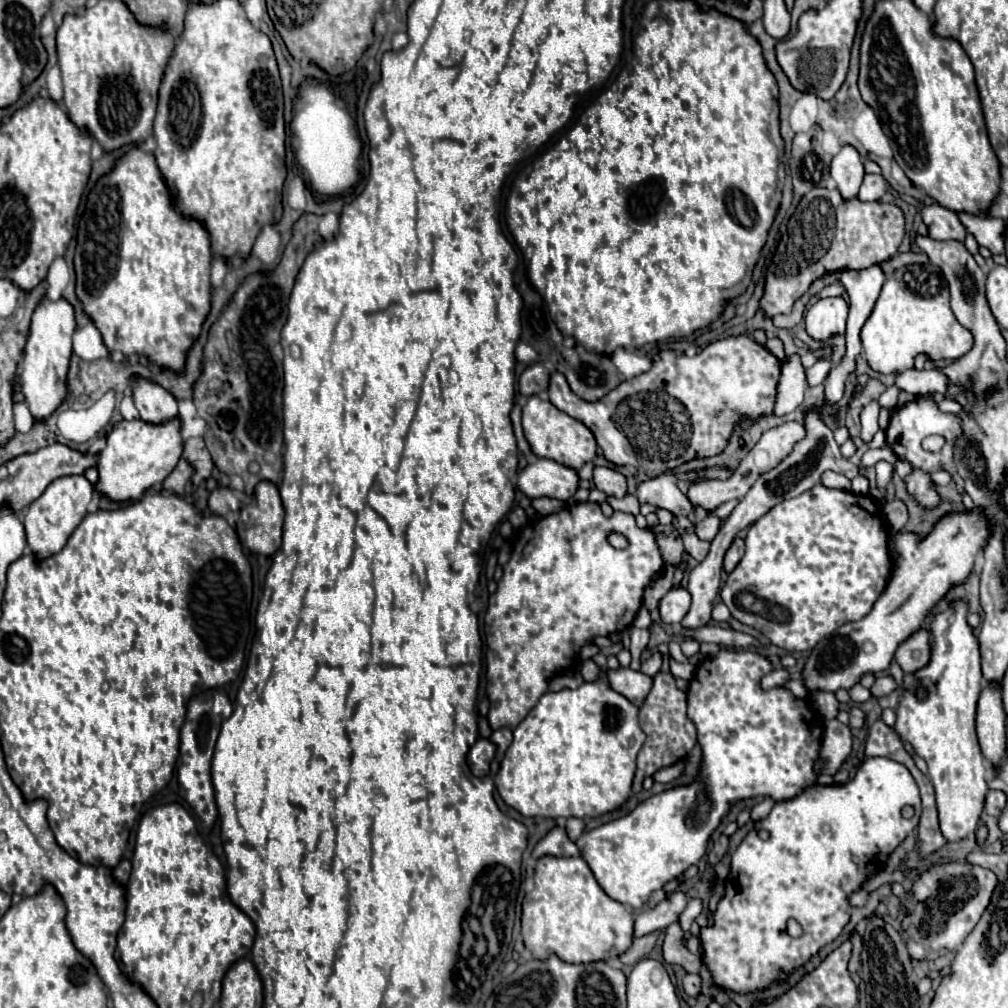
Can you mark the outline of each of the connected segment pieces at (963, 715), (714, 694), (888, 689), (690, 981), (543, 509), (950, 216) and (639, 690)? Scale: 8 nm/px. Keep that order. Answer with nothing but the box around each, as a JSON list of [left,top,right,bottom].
[[894,599,986,841],[576,649,824,909],[870,675,898,697],[682,973,702,997],[532,497,565,516],[920,203,966,239],[606,667,652,705]]

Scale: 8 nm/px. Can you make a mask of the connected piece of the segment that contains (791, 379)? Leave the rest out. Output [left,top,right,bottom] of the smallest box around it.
[774,355,808,415]

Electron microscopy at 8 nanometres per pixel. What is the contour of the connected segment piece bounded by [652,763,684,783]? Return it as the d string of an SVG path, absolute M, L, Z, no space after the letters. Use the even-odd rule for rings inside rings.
M676 763L676 765L672 765L672 767L660 769L658 773L652 775L652 779L654 779L654 781L660 781L660 783L670 783L670 781L674 781L674 779L682 773L682 769L684 769L684 765L682 765L682 763Z

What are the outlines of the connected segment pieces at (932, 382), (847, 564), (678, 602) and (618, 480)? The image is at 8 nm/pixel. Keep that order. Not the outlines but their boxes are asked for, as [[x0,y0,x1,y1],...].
[[896,369,950,395],[720,485,890,653],[658,587,690,623],[594,467,626,497]]

